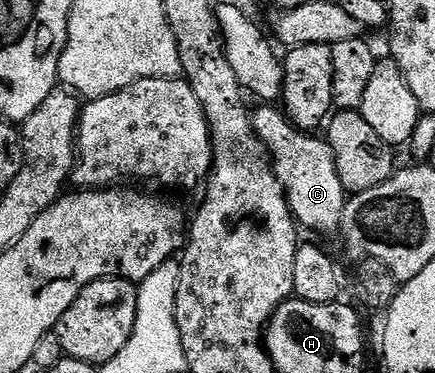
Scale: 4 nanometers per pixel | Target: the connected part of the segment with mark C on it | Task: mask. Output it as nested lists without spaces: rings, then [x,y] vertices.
[[[274,106],[258,107],[262,108],[255,107],[252,112],[254,129],[262,145],[266,147],[266,155],[270,157],[280,186],[286,191],[286,201],[295,221],[303,229],[337,233],[342,226],[342,215],[348,193],[340,182],[340,174],[336,170],[336,158],[332,154],[330,145],[325,139],[318,137],[317,140],[317,135],[303,132],[291,124],[285,111],[277,107],[274,109]]]

